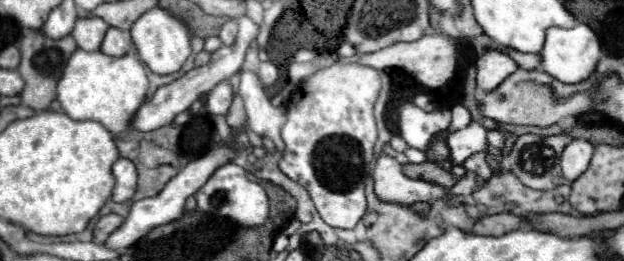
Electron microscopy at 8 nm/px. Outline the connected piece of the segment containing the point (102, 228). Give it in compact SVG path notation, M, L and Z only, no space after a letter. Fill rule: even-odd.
M105 215L97 221L95 225L95 243L103 243L105 237L109 237L109 233L113 233L119 225L123 223L123 217L121 215Z

